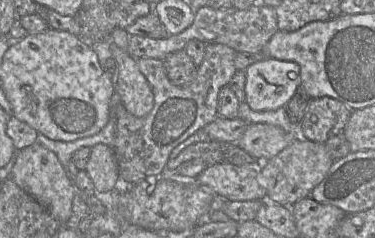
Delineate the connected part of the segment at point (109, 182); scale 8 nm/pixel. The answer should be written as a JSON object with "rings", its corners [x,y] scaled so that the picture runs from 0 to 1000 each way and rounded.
{"rings":[[[291,609],[248,613],[224,714],[245,752],[256,807],[288,807],[323,777],[312,660]]]}

